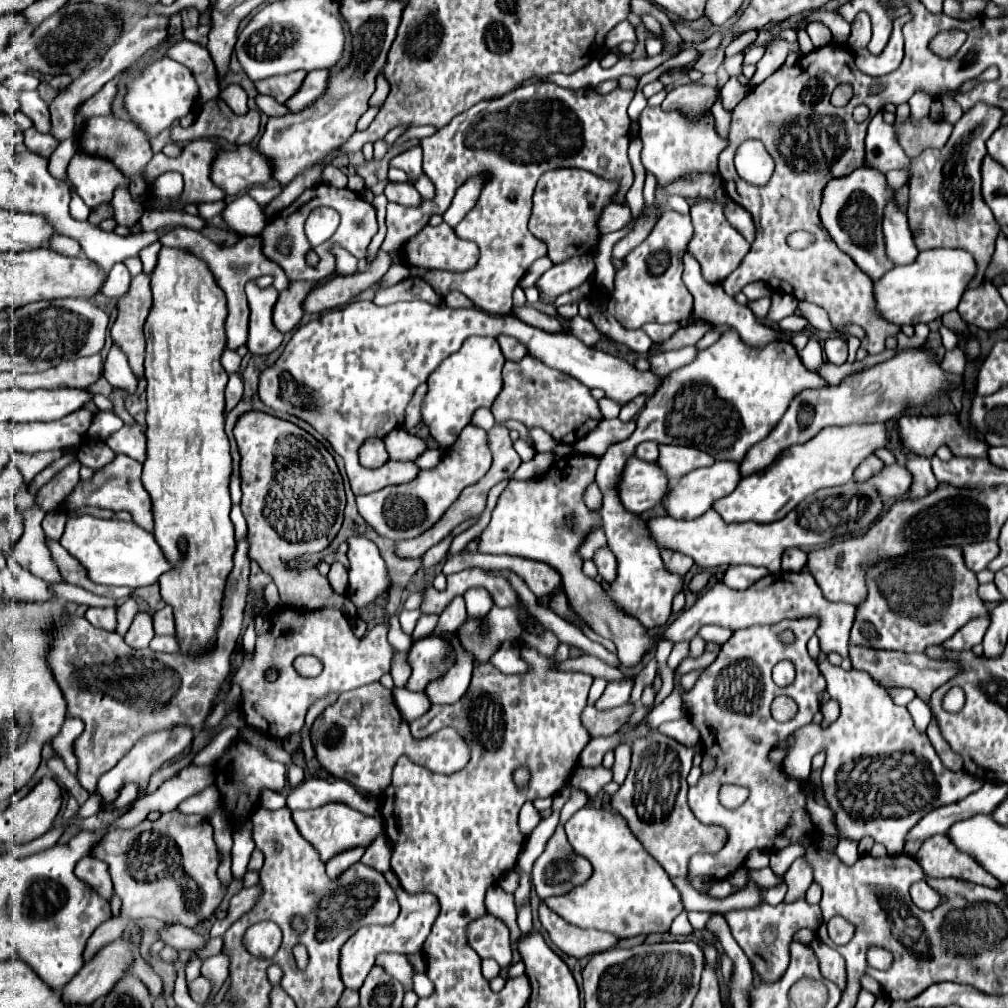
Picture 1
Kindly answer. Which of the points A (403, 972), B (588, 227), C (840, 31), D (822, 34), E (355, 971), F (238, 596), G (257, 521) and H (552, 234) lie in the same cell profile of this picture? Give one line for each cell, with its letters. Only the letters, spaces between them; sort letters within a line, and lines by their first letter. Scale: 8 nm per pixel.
A
B H
C
D
E
F
G

